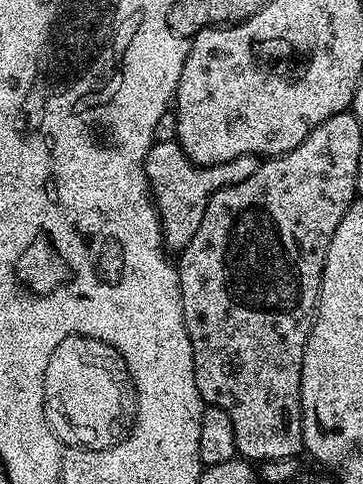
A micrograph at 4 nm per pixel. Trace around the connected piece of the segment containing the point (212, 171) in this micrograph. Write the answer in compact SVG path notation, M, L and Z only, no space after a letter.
M175 140L153 142L144 161L144 175L160 217L165 251L182 252L186 249L190 240L194 240L194 232L198 232L198 224L202 224L206 204L211 200L212 195L217 194L222 188L233 186L254 176L260 164L261 159L257 155L247 154L246 156L234 156L234 160L226 160L226 164L196 166L186 156L186 152L182 152L179 142Z

